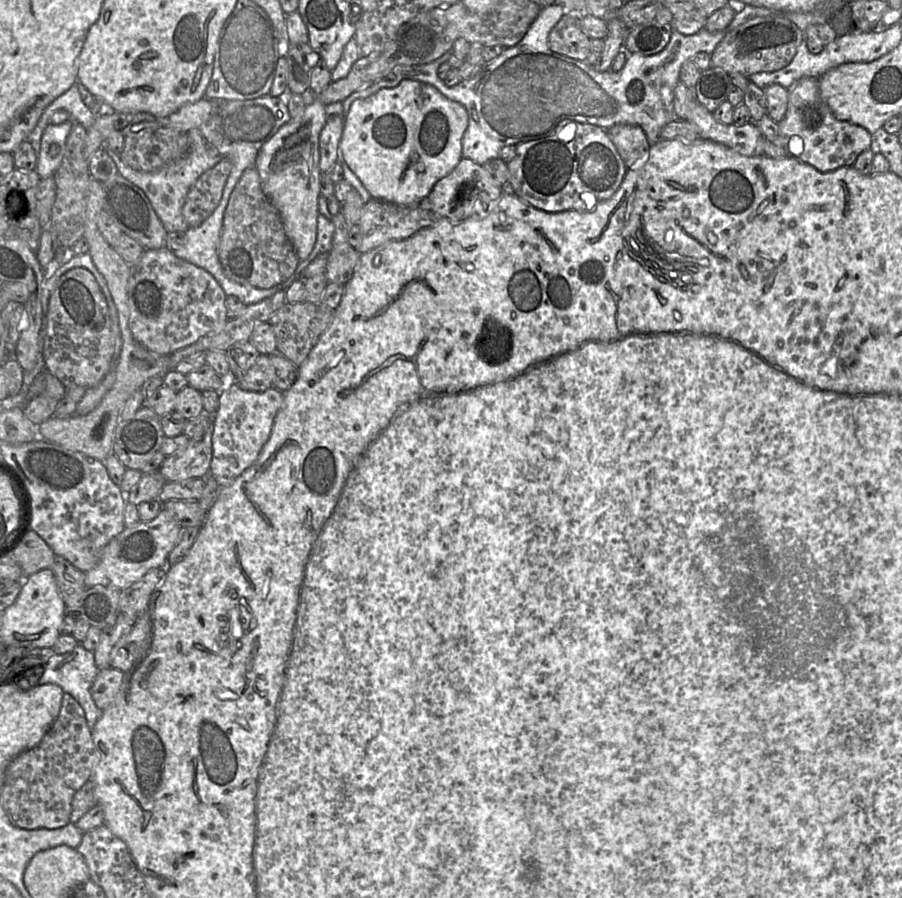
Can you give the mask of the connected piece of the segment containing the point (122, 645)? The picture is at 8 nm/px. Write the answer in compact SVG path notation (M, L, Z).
M147 610L113 647L110 667L130 673L143 661L149 648L150 623Z

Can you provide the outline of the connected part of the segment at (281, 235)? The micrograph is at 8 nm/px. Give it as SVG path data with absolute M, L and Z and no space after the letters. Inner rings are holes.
M256 166L243 172L230 195L224 213L218 256L230 279L260 289L269 289L285 282L300 262L286 235L280 212L263 192Z

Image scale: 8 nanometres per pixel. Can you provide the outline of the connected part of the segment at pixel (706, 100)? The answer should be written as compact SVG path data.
M710 66L702 71L694 87L695 97L709 112L713 112L727 99L732 84L726 71Z

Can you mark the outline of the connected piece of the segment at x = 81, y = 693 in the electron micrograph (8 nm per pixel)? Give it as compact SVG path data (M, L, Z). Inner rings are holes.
M79 643L71 652L55 654L45 664L38 685L56 684L73 696L83 708L89 727L93 729L102 712L97 708L91 694L98 670L94 652Z

